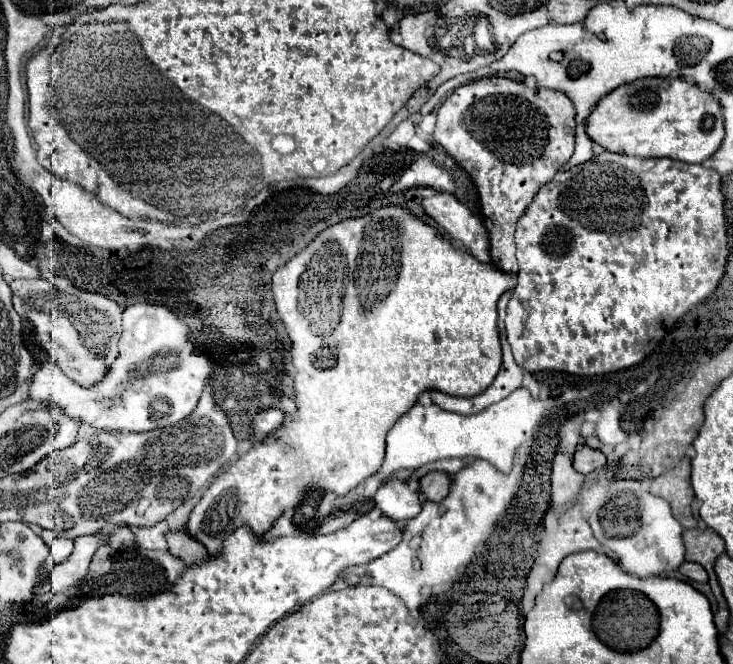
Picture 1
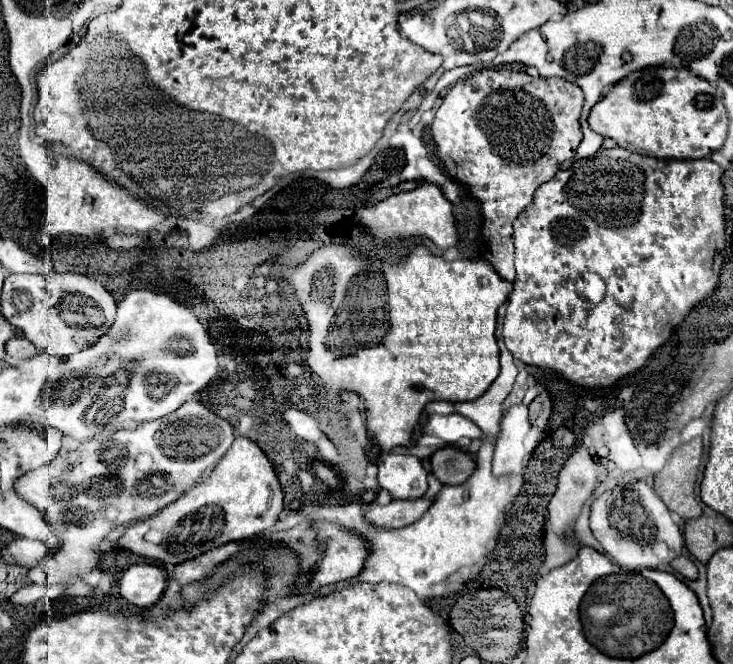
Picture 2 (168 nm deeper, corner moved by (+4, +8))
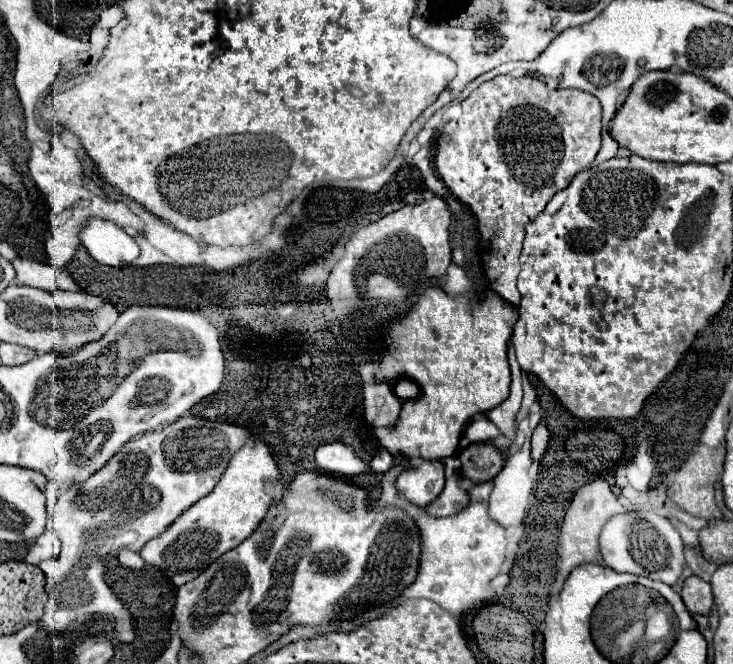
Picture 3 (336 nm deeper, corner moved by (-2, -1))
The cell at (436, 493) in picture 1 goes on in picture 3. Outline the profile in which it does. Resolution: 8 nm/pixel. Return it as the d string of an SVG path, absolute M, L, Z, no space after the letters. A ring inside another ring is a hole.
M469 444L457 454L457 458L461 462L457 472L475 484L493 480L503 468L503 456L491 444Z

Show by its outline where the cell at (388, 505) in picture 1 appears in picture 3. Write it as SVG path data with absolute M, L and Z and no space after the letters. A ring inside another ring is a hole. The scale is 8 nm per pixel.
M419 462L403 470L395 480L397 492L421 508L431 504L433 498L441 494L443 484L445 478L441 462Z

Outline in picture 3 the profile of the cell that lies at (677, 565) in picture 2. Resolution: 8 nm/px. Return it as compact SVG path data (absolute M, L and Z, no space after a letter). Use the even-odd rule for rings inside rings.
M689 576L685 580L685 586L681 590L681 598L691 614L695 614L695 612L709 614L709 610L713 606L711 586L707 582L703 582L699 576Z

